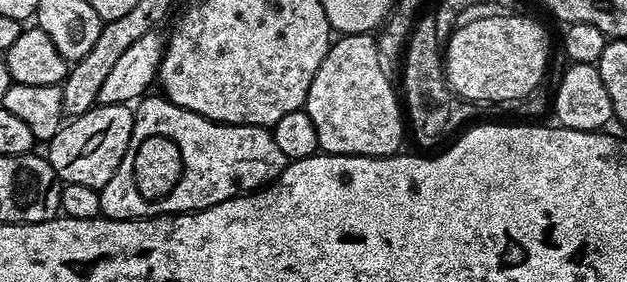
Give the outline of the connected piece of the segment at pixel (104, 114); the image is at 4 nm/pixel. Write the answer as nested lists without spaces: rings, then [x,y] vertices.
[[[96,104],[85,115],[70,118],[45,145],[45,156],[55,176],[63,183],[81,183],[85,187],[102,189],[109,179],[113,179],[121,159],[125,159],[134,122],[131,105]]]

